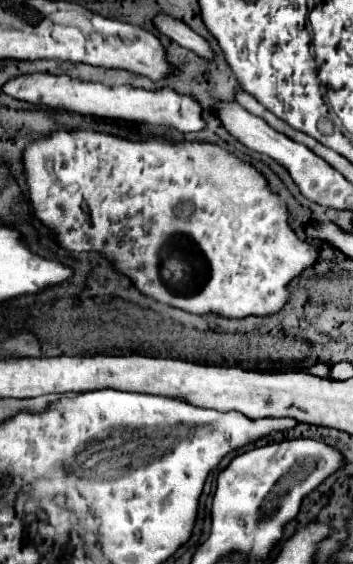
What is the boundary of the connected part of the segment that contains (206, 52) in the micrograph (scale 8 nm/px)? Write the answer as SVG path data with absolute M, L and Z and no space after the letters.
M156 16L154 18L154 24L156 28L168 36L170 40L178 42L180 46L188 48L190 52L194 52L196 56L200 56L202 60L208 60L208 62L214 62L218 58L218 54L210 48L210 44L206 40L202 40L202 36L198 36L196 32L192 32L184 22L180 20L174 20L170 16Z

